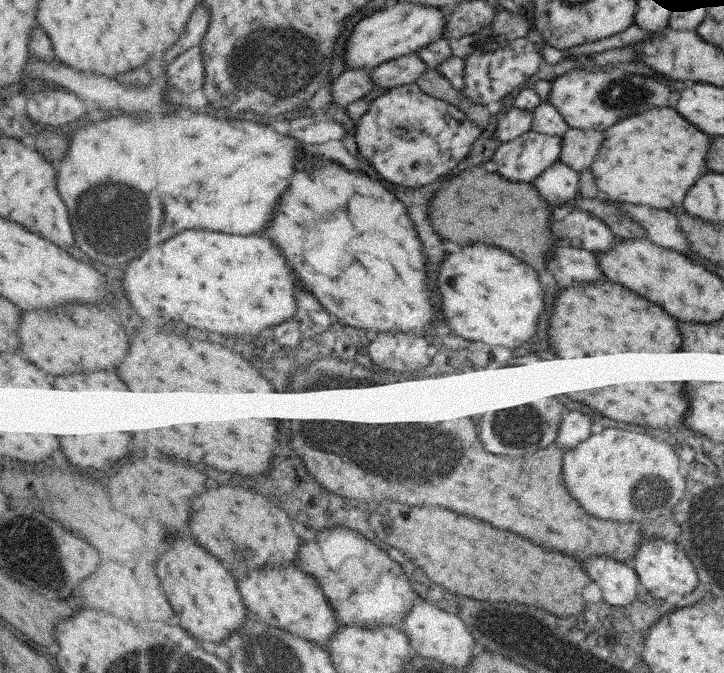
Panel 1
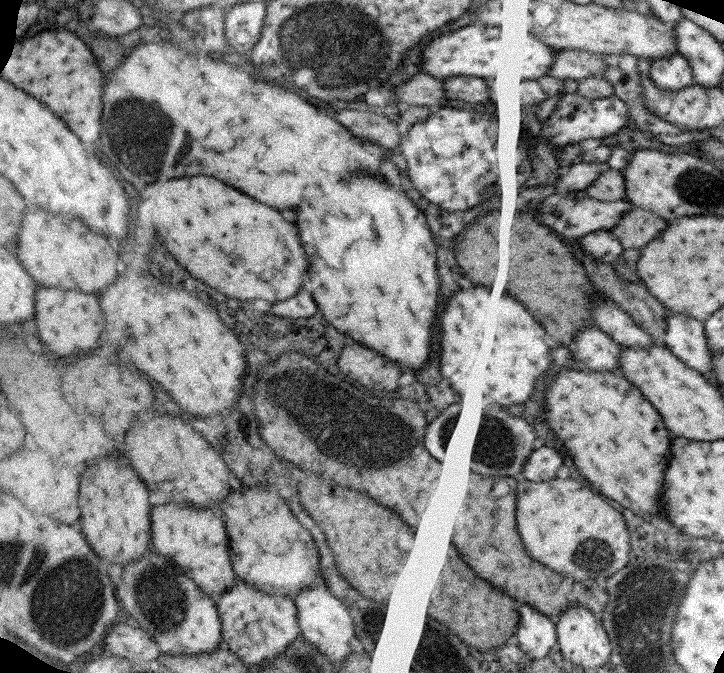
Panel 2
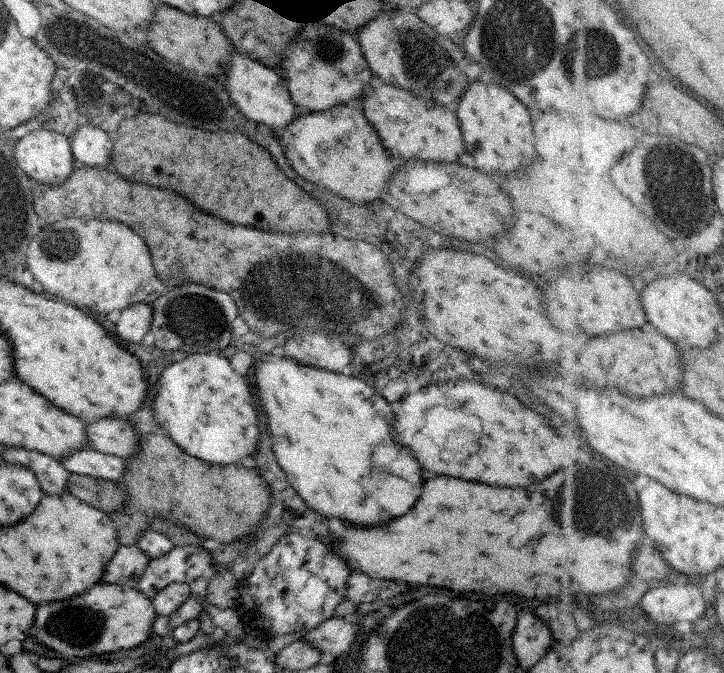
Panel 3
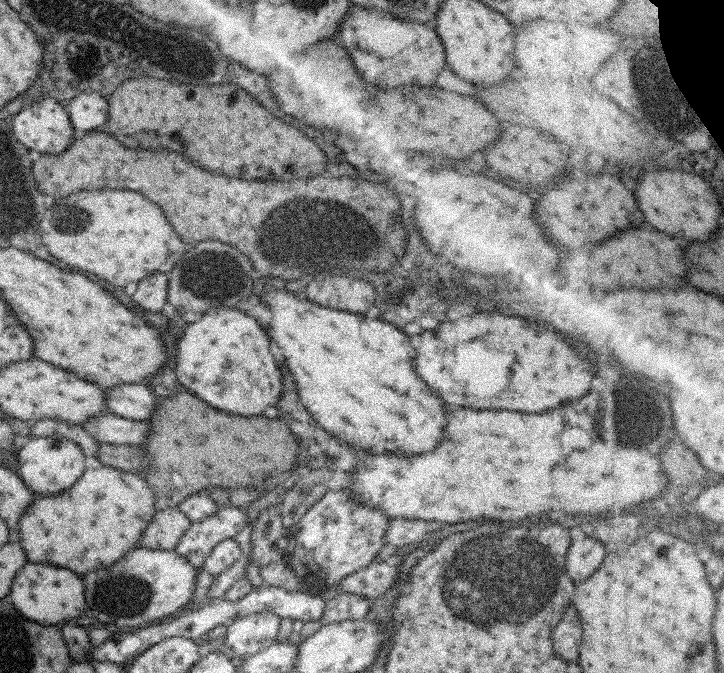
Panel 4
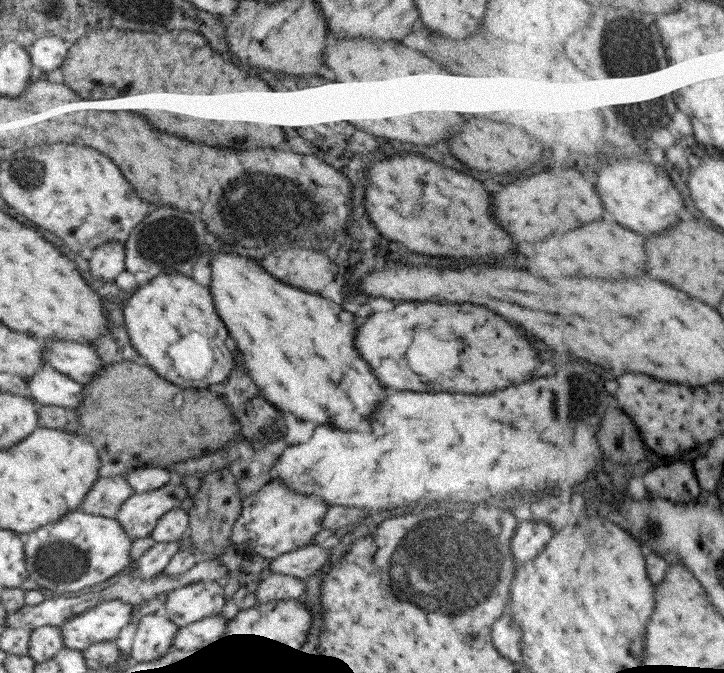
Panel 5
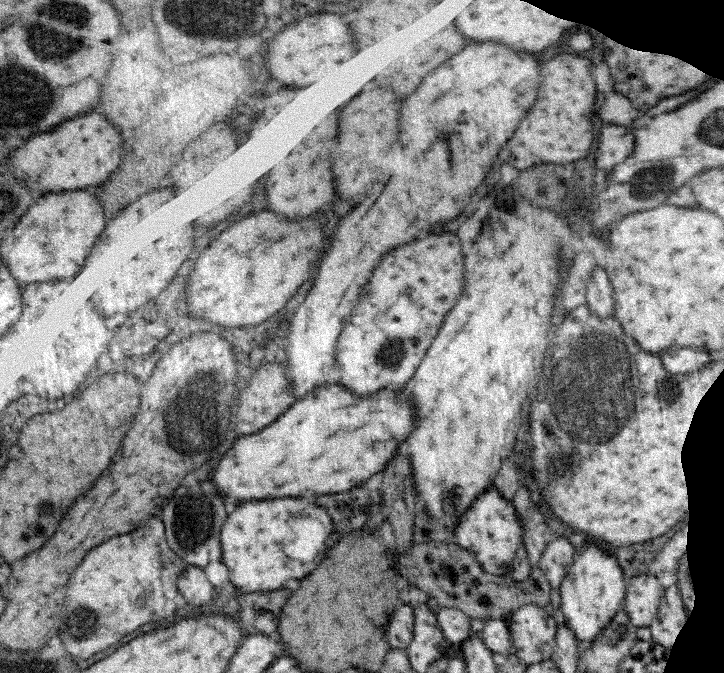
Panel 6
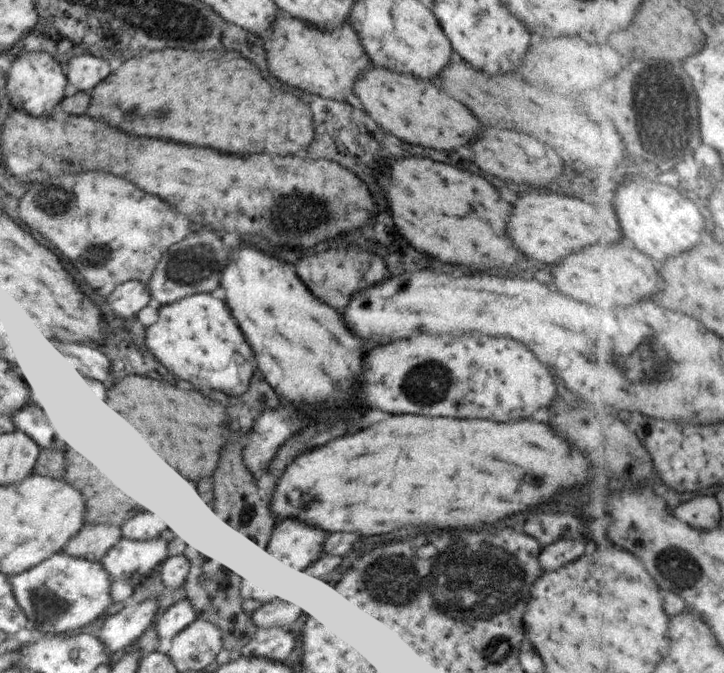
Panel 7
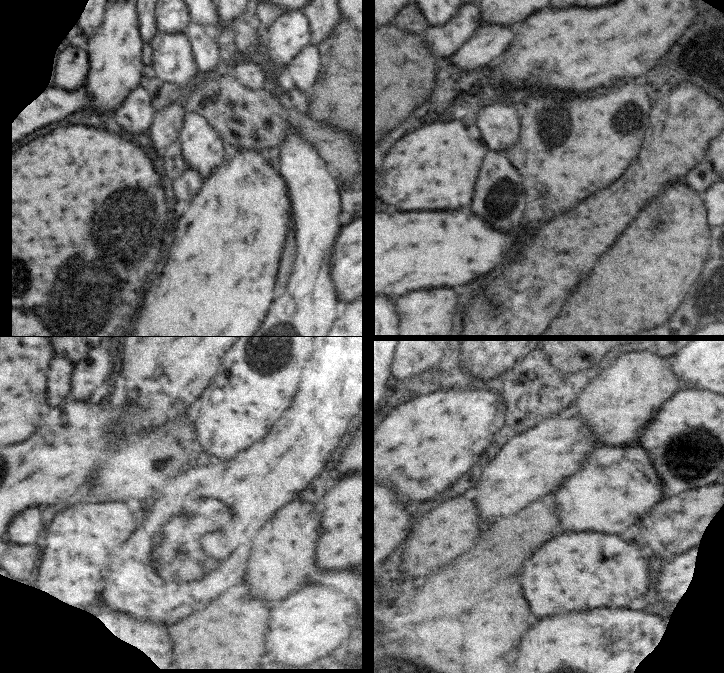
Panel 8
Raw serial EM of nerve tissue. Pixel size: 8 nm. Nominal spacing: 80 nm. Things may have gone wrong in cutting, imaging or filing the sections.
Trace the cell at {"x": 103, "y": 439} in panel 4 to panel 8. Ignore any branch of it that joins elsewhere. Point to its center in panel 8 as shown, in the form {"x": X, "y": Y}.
{"x": 443, "y": 41}

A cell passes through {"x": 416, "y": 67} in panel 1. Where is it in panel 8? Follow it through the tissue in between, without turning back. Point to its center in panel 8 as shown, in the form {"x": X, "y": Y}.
{"x": 134, "y": 113}

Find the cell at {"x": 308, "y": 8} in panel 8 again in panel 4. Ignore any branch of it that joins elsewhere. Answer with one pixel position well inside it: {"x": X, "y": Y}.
{"x": 165, "y": 530}

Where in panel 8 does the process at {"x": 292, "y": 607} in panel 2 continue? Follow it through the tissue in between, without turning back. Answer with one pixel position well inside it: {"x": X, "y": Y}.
{"x": 693, "y": 436}

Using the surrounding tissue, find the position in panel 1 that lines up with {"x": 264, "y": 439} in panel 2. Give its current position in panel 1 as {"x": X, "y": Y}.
{"x": 332, "y": 487}

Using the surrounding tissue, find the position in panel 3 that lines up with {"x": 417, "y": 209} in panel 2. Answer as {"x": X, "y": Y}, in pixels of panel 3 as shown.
{"x": 329, "y": 521}

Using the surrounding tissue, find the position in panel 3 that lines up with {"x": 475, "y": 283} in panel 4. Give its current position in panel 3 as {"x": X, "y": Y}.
{"x": 449, "y": 352}

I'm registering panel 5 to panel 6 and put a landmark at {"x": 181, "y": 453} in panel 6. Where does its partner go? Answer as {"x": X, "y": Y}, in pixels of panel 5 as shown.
{"x": 217, "y": 203}

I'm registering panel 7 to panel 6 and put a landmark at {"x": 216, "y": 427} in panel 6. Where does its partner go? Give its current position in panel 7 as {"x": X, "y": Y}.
{"x": 301, "y": 245}

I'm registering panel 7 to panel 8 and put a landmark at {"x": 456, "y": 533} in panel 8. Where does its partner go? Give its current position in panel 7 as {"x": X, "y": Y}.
{"x": 496, "y": 140}

